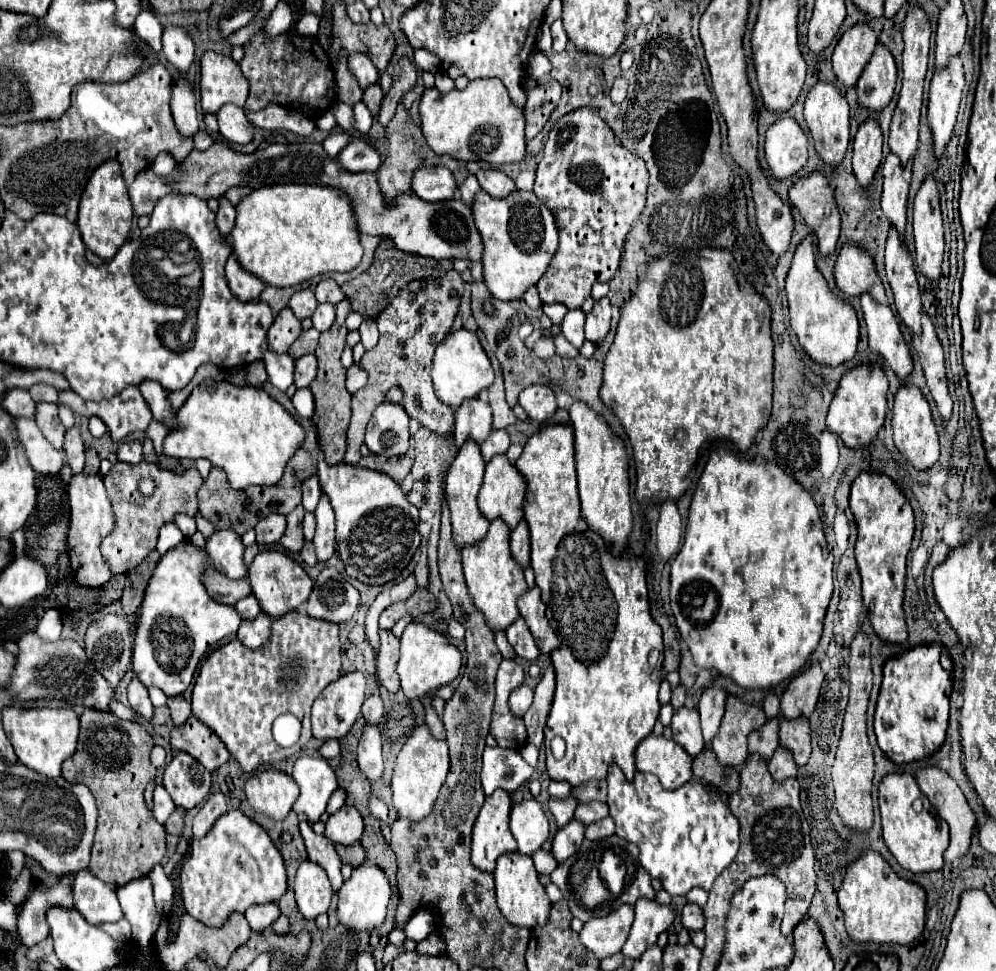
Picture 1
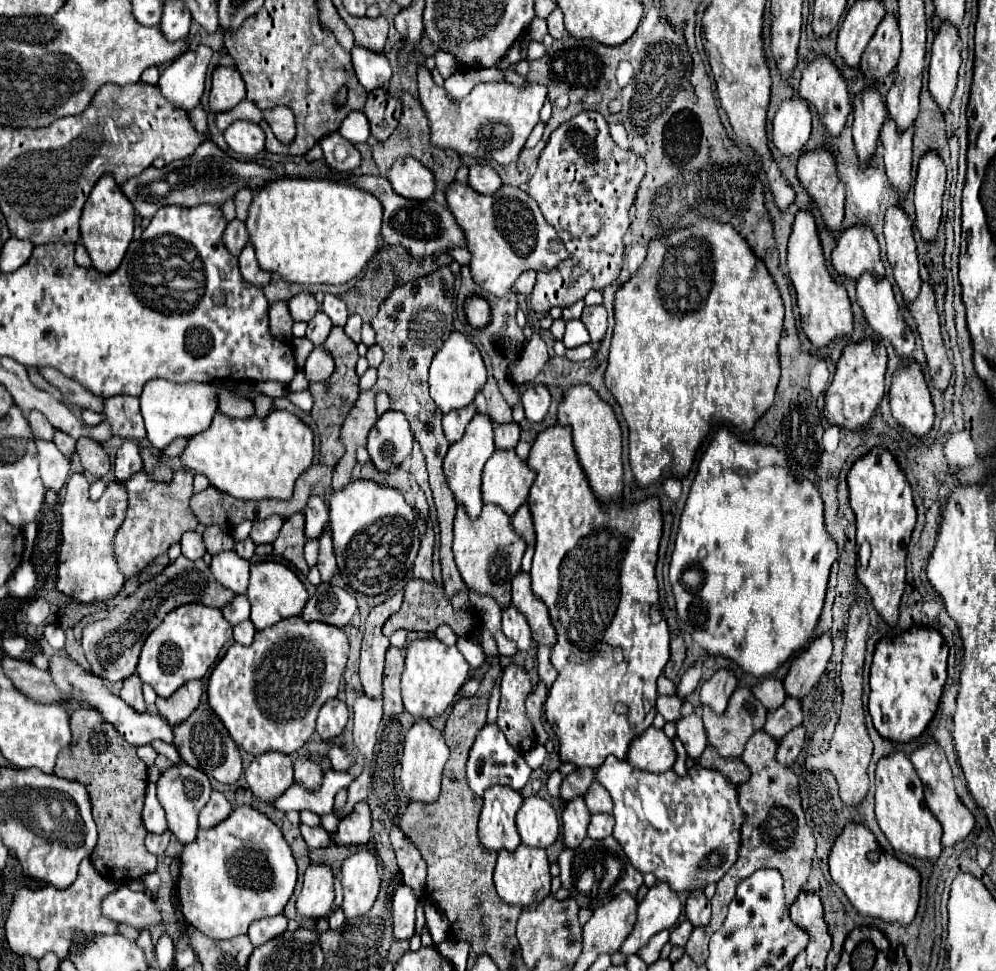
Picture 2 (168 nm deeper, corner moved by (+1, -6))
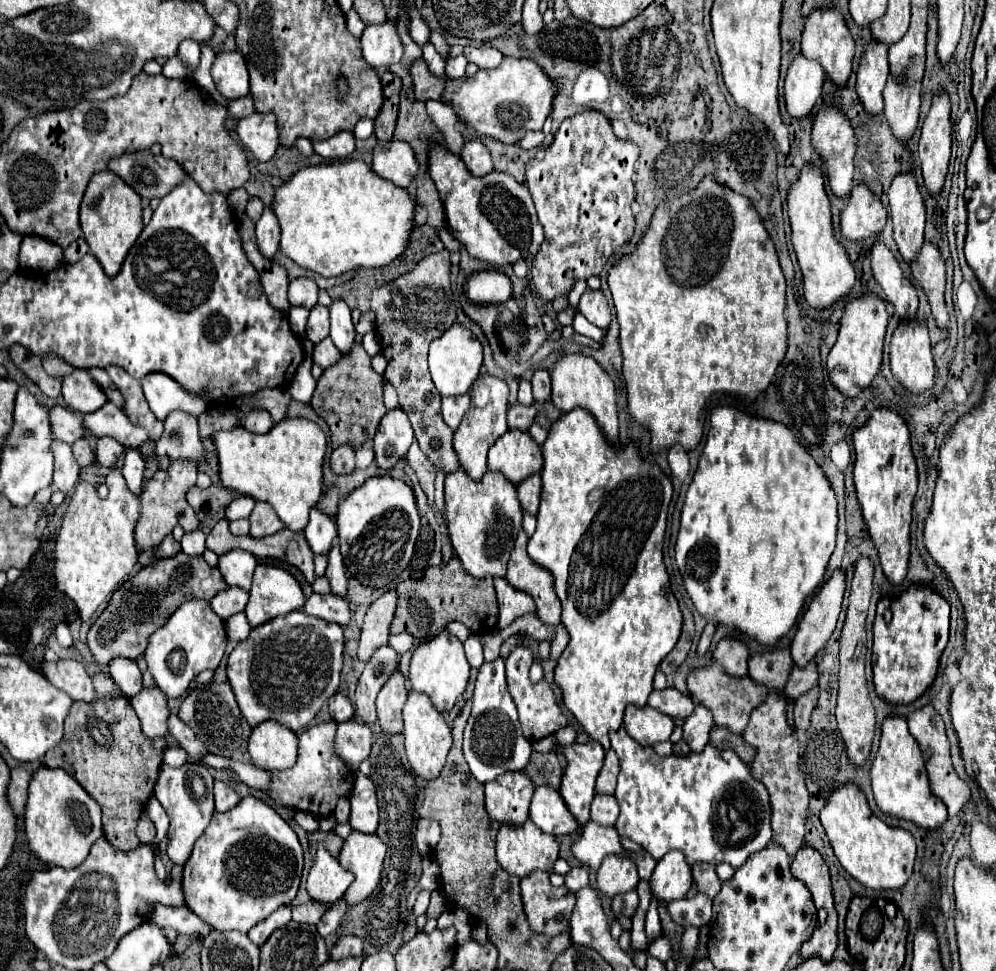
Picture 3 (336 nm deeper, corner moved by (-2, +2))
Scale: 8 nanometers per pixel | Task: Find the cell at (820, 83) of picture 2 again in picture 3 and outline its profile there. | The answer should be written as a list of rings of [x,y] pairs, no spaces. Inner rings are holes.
[[[819,9],[819,11],[811,13],[811,17],[805,23],[801,53],[803,53],[803,57],[817,61],[823,67],[825,79],[829,79],[839,89],[847,83],[847,79],[851,75],[855,43],[853,43],[849,29],[845,27],[845,21],[843,21],[843,15],[839,13],[839,9]]]

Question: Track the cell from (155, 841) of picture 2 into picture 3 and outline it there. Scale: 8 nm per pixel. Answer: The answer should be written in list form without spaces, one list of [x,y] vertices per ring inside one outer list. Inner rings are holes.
[[[143,813],[141,819],[139,819],[139,825],[137,825],[137,837],[143,841],[143,843],[151,843],[155,839],[155,827],[153,827],[153,821]]]

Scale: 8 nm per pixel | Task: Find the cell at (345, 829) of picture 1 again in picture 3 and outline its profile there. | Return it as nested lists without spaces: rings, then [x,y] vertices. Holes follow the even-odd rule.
[[[355,773],[349,825],[359,833],[375,833],[379,825],[379,805],[375,795],[375,785],[363,773]]]

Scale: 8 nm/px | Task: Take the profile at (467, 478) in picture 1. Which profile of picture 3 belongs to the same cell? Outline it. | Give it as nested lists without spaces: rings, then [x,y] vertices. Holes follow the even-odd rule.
[[[479,377],[473,383],[471,389],[471,409],[465,415],[465,421],[461,421],[459,429],[455,431],[455,439],[453,439],[453,447],[455,453],[459,457],[459,465],[469,473],[469,477],[473,481],[481,481],[481,477],[487,471],[487,451],[489,447],[509,429],[507,427],[507,395],[509,395],[509,387],[503,379],[499,377]]]

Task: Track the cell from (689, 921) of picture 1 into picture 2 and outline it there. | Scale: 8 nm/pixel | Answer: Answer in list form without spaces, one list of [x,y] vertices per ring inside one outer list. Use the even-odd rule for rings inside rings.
[[[694,889],[686,901],[686,919],[694,927],[704,927],[710,923],[710,899],[702,889]]]

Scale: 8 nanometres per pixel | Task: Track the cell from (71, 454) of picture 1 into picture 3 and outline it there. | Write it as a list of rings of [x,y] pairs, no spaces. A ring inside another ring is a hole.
[[[99,437],[95,447],[95,463],[99,467],[113,467],[123,455],[123,445],[111,437]]]

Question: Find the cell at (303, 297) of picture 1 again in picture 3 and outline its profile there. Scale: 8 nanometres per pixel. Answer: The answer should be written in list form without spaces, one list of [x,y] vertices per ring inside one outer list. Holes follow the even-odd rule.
[[[297,279],[289,283],[289,303],[295,307],[313,309],[317,305],[319,287],[313,279]]]

